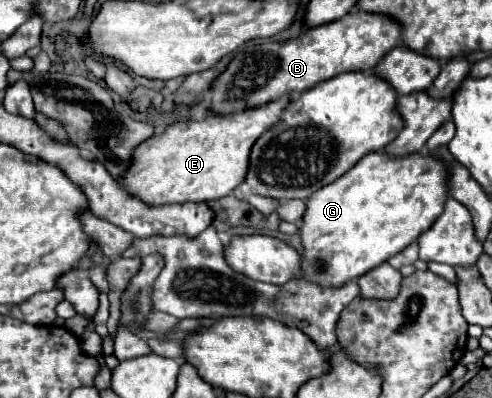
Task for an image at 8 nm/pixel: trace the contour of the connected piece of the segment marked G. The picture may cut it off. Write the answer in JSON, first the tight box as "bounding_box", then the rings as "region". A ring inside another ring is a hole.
{"bounding_box":[302,151,448,285],"region":[[[386,151],[368,153],[362,157],[344,177],[336,183],[326,185],[318,193],[312,193],[302,219],[302,277],[316,281],[320,285],[342,285],[344,281],[356,279],[378,267],[388,257],[400,253],[410,243],[414,243],[422,231],[426,231],[442,213],[444,201],[448,199],[448,165],[436,155],[410,153],[404,157],[392,157]]]}

